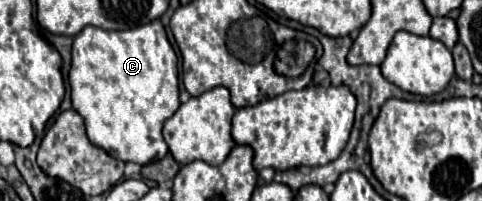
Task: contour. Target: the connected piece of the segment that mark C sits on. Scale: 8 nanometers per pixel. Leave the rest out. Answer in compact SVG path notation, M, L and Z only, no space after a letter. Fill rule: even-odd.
M160 20L130 30L102 30L86 26L72 44L72 64L68 72L72 108L84 118L90 142L122 162L150 164L168 154L162 138L162 124L180 106L178 100L178 56L166 38Z

